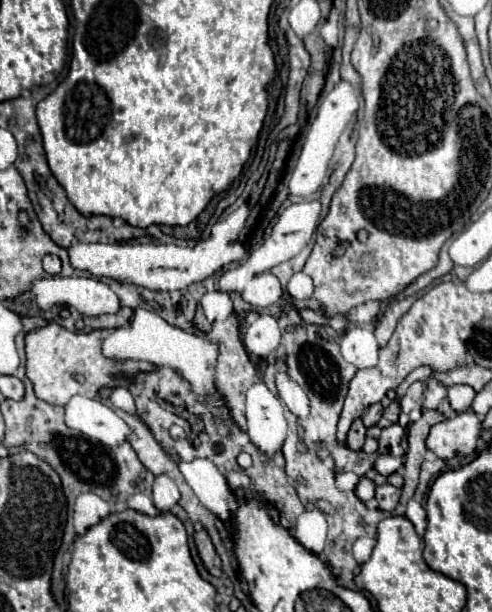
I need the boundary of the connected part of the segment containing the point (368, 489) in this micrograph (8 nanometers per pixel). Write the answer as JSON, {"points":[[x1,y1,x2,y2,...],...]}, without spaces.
{"points":[[362,477,360,483,356,485,356,495,358,495,358,499,364,501,364,503,374,497,374,491,376,491,376,485,374,485,374,481,368,479,368,477]]}

